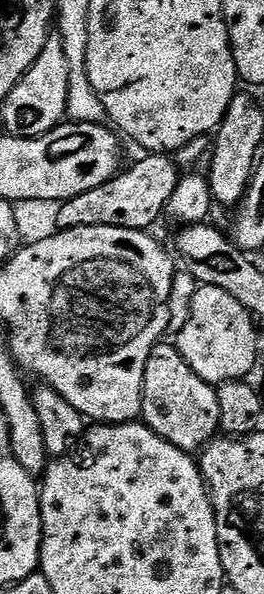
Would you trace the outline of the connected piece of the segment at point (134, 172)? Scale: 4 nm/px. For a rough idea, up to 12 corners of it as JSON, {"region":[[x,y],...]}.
{"region":[[169,155],[64,202],[58,227],[152,230],[177,186]]}

